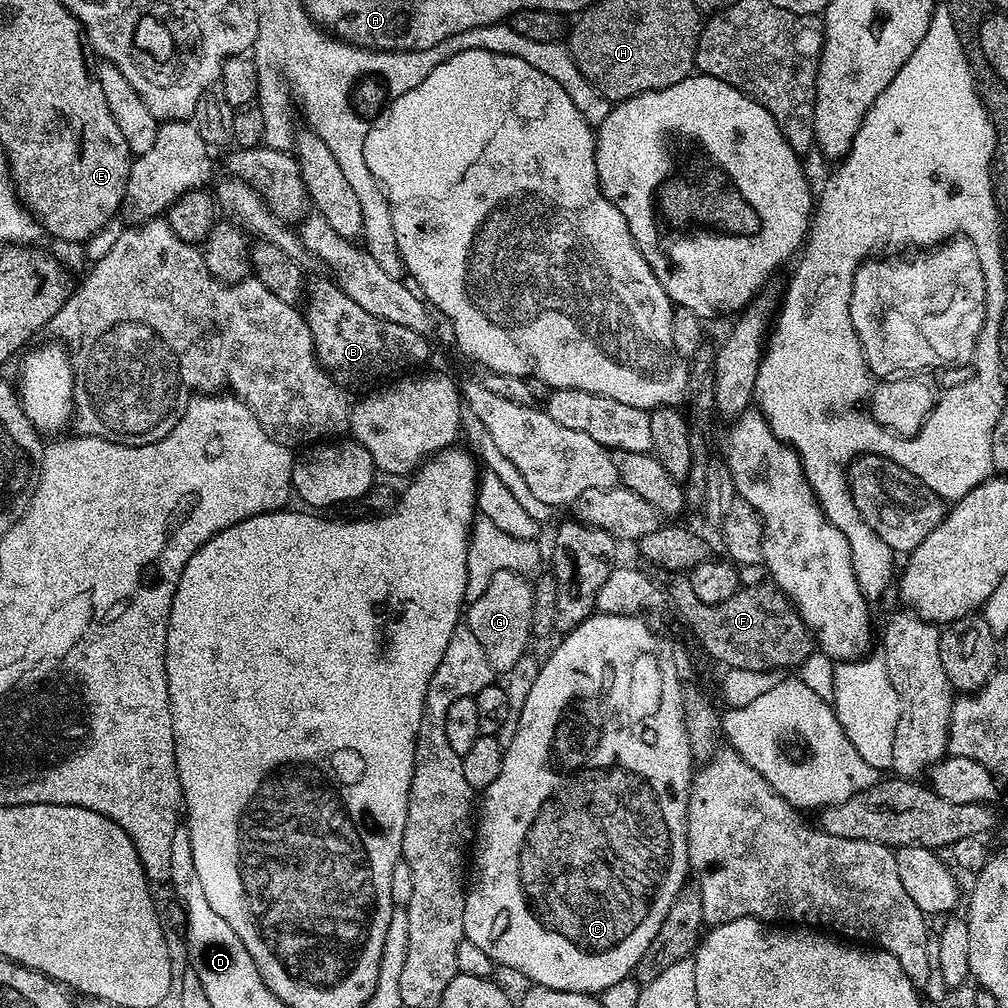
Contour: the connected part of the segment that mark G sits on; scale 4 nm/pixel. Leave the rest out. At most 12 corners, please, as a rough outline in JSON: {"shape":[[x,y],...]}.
{"shape":[[499,572],[466,608],[493,673],[528,651],[533,585]]}

